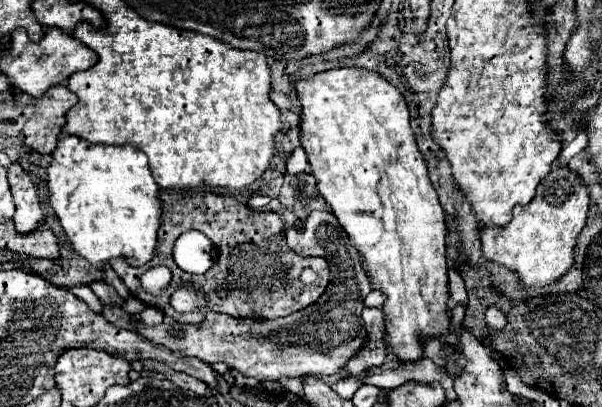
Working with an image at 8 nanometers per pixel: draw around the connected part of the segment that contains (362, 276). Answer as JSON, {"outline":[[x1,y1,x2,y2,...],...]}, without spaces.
{"outline":[[312,212,304,222,302,232,286,230,288,246,298,254,320,254,328,260,332,280,326,292,310,308,298,310,286,318,252,320,232,318,228,314,208,312,200,324,158,324,146,326,132,320,132,330,152,344,162,344,182,356,194,356,208,364,226,362,240,374,258,380,278,380,296,376,324,376,340,372,352,356,366,344,366,326,362,324,364,298,370,294,370,280,362,268,362,256,354,248,350,236,338,224,332,212]]}

